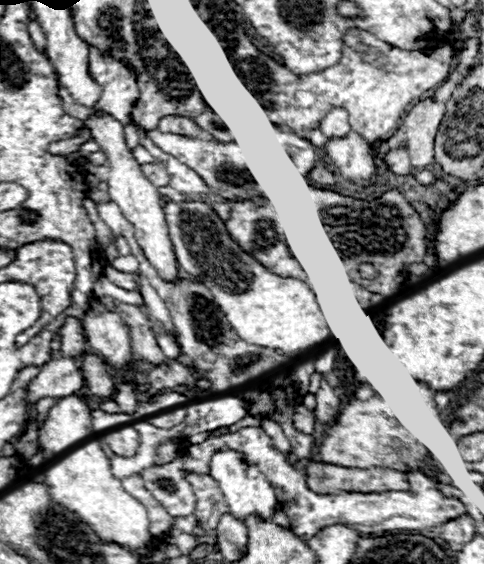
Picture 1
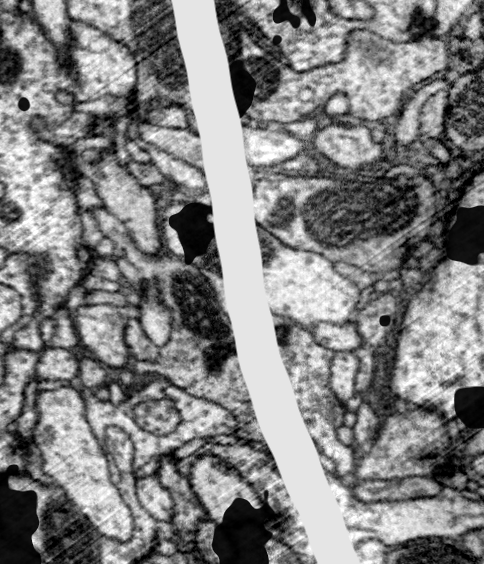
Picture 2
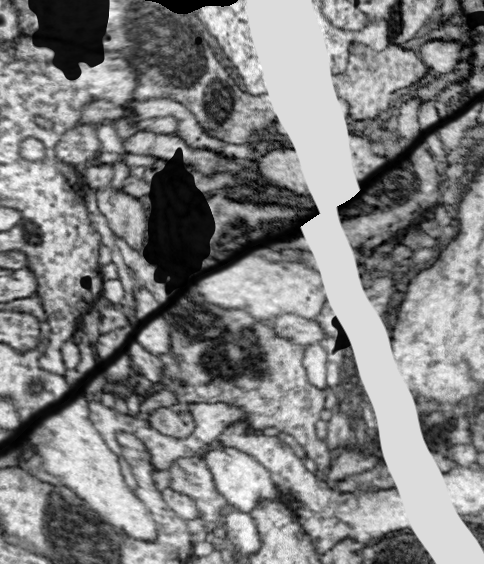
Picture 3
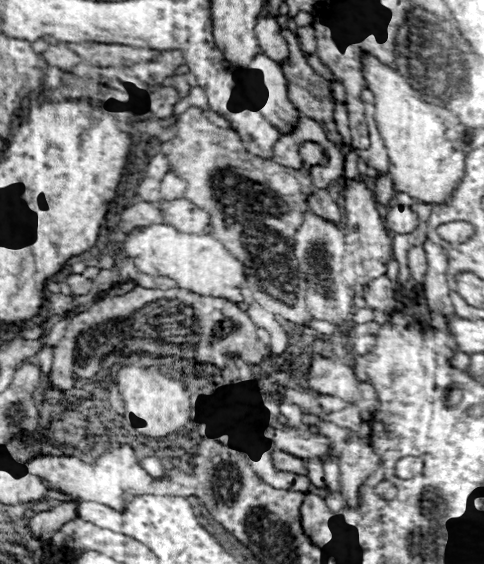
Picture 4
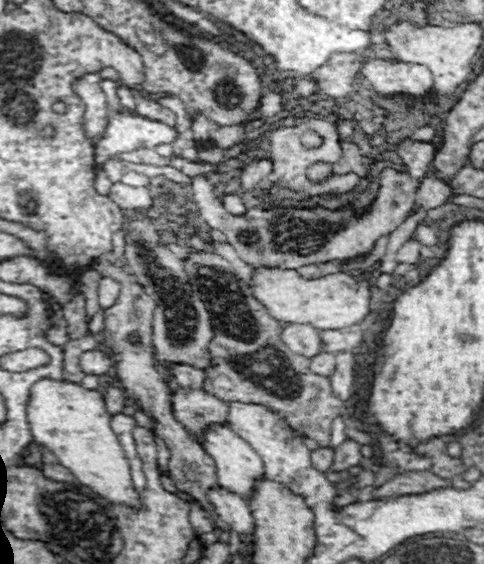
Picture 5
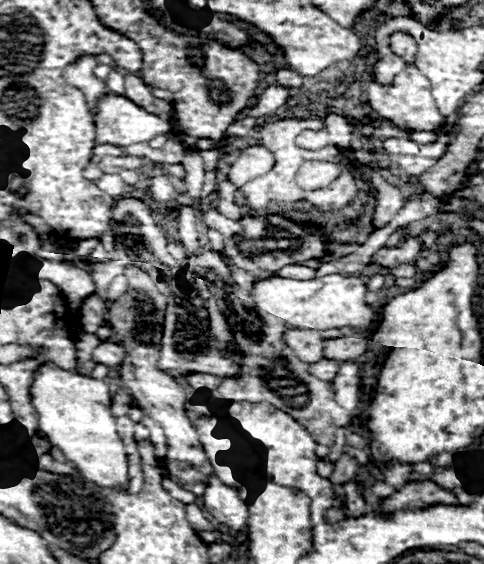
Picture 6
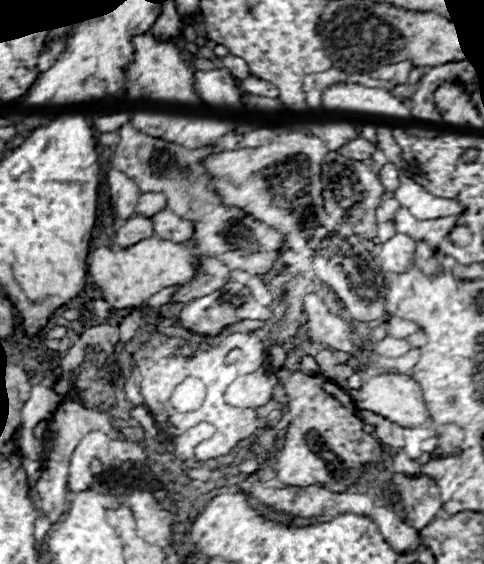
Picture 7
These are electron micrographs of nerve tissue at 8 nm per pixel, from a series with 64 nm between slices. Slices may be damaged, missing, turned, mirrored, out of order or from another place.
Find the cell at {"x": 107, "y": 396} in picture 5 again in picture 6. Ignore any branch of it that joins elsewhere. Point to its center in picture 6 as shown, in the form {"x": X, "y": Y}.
{"x": 122, "y": 404}

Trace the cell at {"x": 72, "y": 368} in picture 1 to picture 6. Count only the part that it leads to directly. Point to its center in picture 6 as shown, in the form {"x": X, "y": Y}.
{"x": 111, "y": 355}

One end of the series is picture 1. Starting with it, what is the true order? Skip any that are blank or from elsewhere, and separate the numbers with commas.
1, 2, 3, 4, 5, 6, 7

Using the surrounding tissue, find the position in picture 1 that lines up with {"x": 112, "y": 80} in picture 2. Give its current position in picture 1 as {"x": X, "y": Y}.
{"x": 117, "y": 91}

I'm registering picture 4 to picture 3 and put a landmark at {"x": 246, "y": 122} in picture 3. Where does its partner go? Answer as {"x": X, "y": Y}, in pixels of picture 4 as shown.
{"x": 195, "y": 464}

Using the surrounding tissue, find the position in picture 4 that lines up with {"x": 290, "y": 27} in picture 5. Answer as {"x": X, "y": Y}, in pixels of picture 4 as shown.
{"x": 161, "y": 539}

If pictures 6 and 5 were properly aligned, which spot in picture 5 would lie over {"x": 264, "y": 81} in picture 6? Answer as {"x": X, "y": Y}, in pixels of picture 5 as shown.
{"x": 266, "y": 83}

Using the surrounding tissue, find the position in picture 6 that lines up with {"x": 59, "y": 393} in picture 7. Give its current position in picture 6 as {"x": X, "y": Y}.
{"x": 443, "y": 213}

